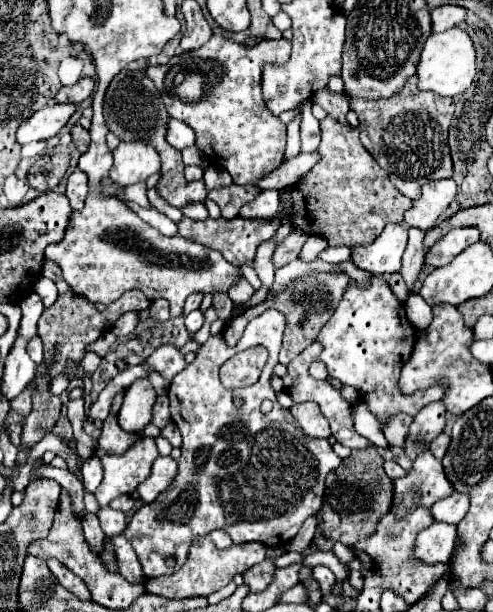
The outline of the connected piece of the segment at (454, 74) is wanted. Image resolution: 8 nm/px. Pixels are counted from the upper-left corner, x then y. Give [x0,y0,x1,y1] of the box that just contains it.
[417,28,477,96]

